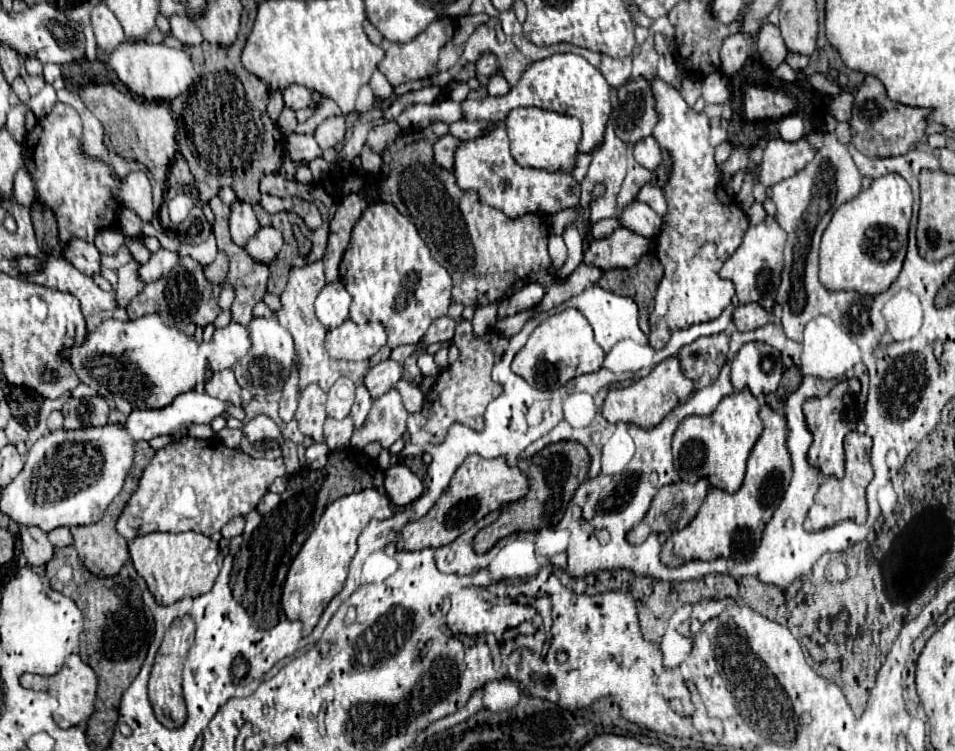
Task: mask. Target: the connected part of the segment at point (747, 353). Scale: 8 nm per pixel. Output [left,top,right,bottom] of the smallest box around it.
[732,343,784,397]

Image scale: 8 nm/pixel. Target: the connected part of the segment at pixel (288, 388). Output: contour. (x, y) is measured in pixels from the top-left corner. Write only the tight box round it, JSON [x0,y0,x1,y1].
[280,359,300,423]

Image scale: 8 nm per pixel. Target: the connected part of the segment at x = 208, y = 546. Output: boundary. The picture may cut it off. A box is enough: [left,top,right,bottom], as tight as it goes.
[128,531,222,605]

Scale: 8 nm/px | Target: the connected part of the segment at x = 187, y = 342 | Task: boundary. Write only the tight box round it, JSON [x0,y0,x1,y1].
[64,315,250,415]

